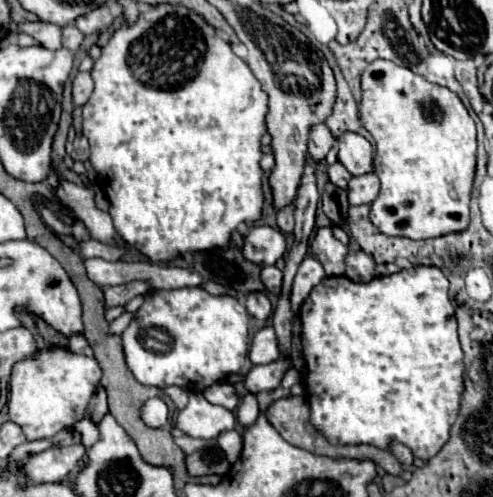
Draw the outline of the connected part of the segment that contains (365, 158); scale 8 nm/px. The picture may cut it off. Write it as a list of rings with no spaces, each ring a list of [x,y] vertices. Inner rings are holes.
[[[344,132],[338,138],[338,144],[338,160],[346,166],[352,176],[372,172],[372,144],[364,136],[356,132]]]

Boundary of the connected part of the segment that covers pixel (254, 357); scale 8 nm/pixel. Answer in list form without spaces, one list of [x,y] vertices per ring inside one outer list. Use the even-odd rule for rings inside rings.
[[[268,324],[262,330],[258,330],[256,336],[252,338],[252,344],[250,344],[250,362],[270,364],[270,362],[278,360],[278,356],[280,356],[278,340],[276,340],[274,328]]]

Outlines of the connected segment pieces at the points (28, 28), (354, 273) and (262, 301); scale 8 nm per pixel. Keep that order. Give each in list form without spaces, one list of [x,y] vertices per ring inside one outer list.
[[[26,22],[18,30],[24,30],[26,34],[34,36],[48,50],[62,48],[60,46],[60,32],[62,32],[62,28],[56,26],[56,24],[50,24],[50,22]]]
[[[352,250],[352,254],[346,258],[346,276],[352,282],[370,282],[376,276],[374,260],[362,250]]]
[[[250,292],[244,298],[244,304],[246,304],[248,314],[258,320],[268,320],[272,316],[272,306],[270,306],[270,300],[264,292]]]

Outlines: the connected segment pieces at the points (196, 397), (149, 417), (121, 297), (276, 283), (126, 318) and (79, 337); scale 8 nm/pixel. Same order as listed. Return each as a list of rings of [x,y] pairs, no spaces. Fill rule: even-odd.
[[[190,394],[188,404],[178,412],[176,426],[194,438],[216,438],[222,430],[234,428],[234,416],[222,406],[212,406],[202,394]]]
[[[146,402],[144,410],[142,410],[142,418],[148,426],[152,428],[160,428],[166,424],[166,406],[162,404],[162,408],[154,408],[152,402]]]
[[[128,282],[122,286],[108,286],[108,288],[104,288],[104,306],[106,306],[106,310],[112,306],[124,306],[134,296],[140,296],[146,290],[148,290],[146,282]]]
[[[264,266],[262,272],[260,272],[260,278],[262,278],[266,290],[272,292],[272,294],[280,294],[280,290],[282,290],[282,276],[284,276],[282,270],[278,270],[276,266]]]
[[[124,312],[120,318],[116,318],[110,326],[108,326],[108,332],[110,334],[116,334],[116,336],[120,336],[124,330],[126,330],[126,326],[130,324],[130,320],[134,318],[134,314],[130,314],[130,312]]]
[[[72,334],[68,348],[70,348],[72,352],[76,352],[76,354],[88,354],[88,356],[92,356],[92,348],[90,348],[90,344],[86,342],[84,334]]]

